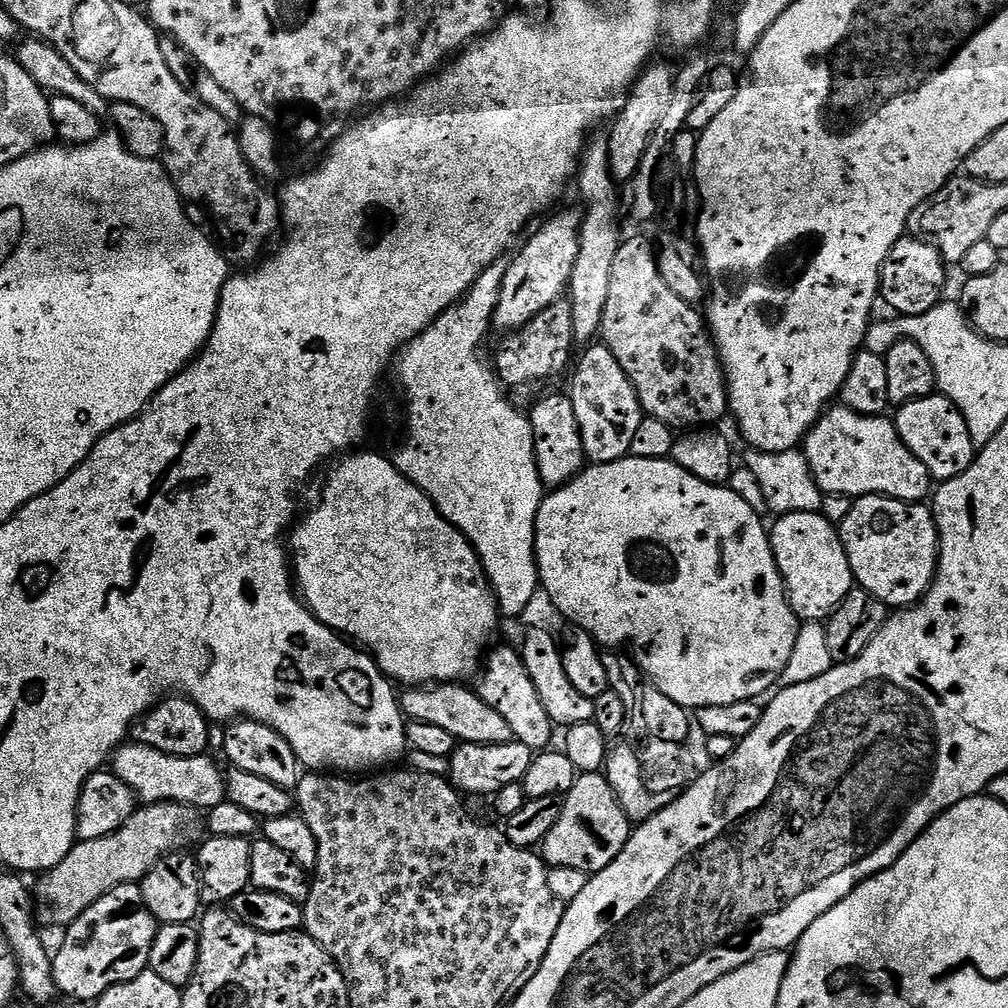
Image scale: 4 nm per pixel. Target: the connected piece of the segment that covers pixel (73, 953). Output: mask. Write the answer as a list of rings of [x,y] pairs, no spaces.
[[[123,884],[114,886],[110,894],[102,894],[90,910],[86,910],[73,924],[67,925],[64,941],[60,949],[52,956],[52,969],[54,970],[54,982],[61,997],[73,996],[76,1000],[89,1000],[95,1002],[110,986],[118,986],[122,982],[130,982],[138,978],[138,974],[149,971],[150,950],[156,941],[158,922],[154,914],[146,906],[142,898],[142,890],[139,884]]]

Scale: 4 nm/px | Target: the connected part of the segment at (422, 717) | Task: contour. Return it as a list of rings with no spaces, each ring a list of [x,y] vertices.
[[[440,682],[435,686],[412,686],[408,692],[399,697],[401,709],[409,721],[426,722],[430,726],[439,726],[447,730],[458,742],[465,744],[504,744],[514,740],[510,730],[510,722],[494,710],[494,706],[486,706],[486,702],[468,686],[456,682]]]

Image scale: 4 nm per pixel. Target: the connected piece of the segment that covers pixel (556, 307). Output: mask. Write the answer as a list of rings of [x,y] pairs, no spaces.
[[[567,298],[555,300],[542,314],[538,314],[526,325],[507,335],[500,344],[496,356],[494,352],[494,371],[501,383],[509,389],[520,388],[523,384],[536,384],[556,376],[574,360],[572,348],[577,347],[574,338],[574,310]]]

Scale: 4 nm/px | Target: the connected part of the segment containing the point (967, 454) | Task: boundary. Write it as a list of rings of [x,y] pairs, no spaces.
[[[933,394],[926,398],[918,398],[914,402],[906,402],[895,409],[894,423],[902,442],[926,466],[933,481],[943,482],[950,478],[958,478],[972,465],[978,445],[970,438],[970,430],[966,426],[966,418],[946,397]]]

